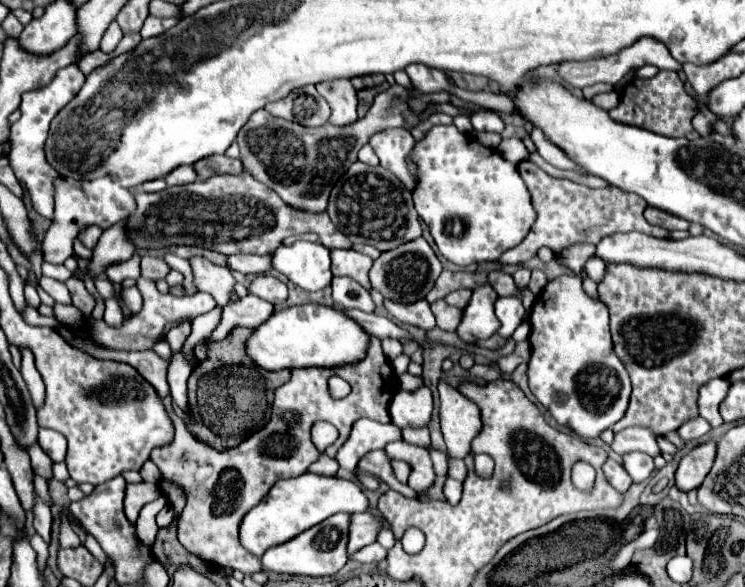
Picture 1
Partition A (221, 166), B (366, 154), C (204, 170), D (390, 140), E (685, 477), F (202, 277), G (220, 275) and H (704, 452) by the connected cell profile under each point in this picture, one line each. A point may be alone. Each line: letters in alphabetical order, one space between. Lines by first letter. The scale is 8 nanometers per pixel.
A C
B
D
E H
F G

